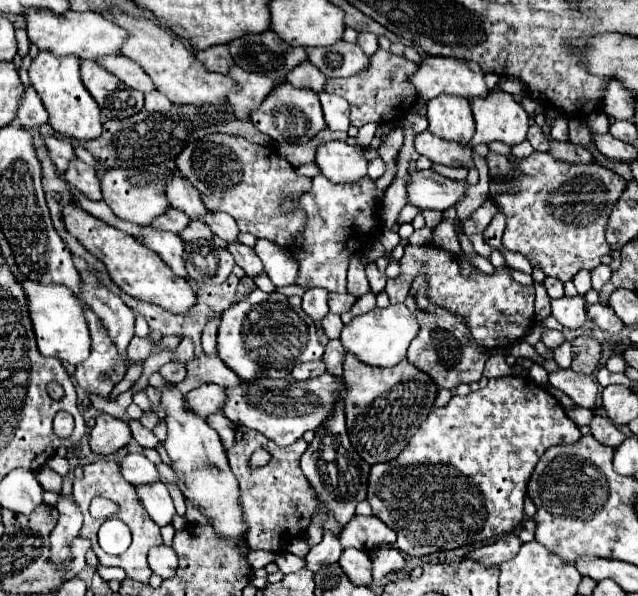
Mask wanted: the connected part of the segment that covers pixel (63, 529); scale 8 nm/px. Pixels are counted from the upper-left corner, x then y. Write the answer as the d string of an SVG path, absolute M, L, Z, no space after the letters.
M60 496L56 504L60 512L60 520L50 534L52 542L52 562L68 564L70 562L70 540L78 536L82 528L82 512L72 496Z

